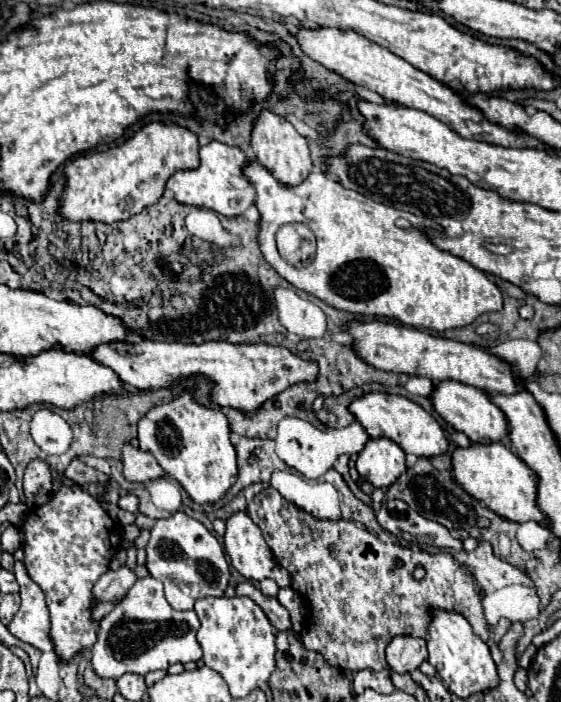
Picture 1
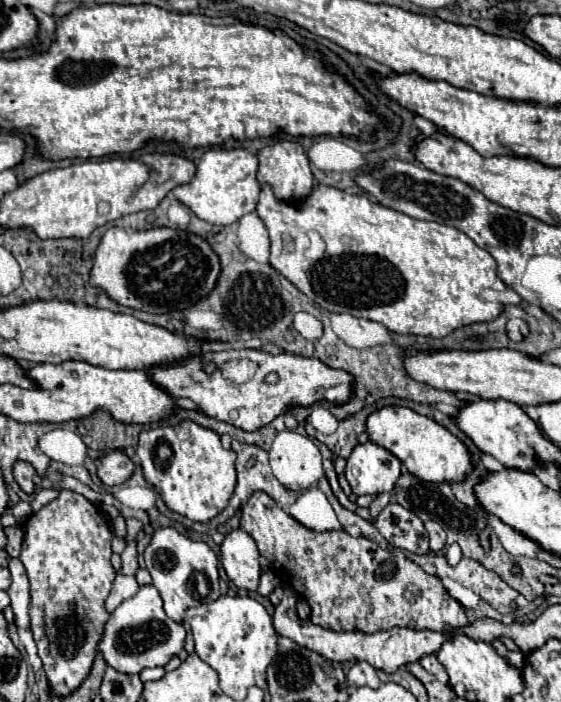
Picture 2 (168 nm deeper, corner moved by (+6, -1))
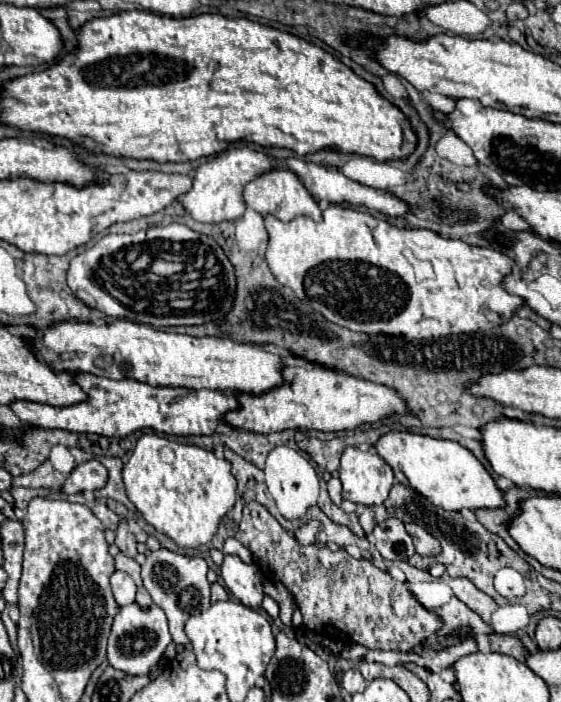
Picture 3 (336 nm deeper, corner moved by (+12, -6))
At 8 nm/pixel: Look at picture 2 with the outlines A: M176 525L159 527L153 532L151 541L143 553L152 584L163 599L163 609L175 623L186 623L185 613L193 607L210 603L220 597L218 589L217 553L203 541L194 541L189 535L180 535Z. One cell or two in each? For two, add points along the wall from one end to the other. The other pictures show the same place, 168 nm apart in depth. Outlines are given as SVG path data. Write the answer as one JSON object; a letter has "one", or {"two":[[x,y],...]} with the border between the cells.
{"A":"one"}

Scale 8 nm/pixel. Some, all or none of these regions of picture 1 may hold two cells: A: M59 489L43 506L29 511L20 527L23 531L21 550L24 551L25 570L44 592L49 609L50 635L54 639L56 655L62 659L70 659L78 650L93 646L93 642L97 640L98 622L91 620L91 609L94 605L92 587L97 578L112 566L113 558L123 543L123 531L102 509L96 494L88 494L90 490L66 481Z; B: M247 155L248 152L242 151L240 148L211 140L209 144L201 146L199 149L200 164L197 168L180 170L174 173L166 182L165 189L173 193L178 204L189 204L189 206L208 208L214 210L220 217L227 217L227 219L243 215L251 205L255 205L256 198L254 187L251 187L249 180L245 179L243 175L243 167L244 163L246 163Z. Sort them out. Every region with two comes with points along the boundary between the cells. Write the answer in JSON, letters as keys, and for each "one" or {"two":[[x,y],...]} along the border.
{"A":"one","B":"one"}

